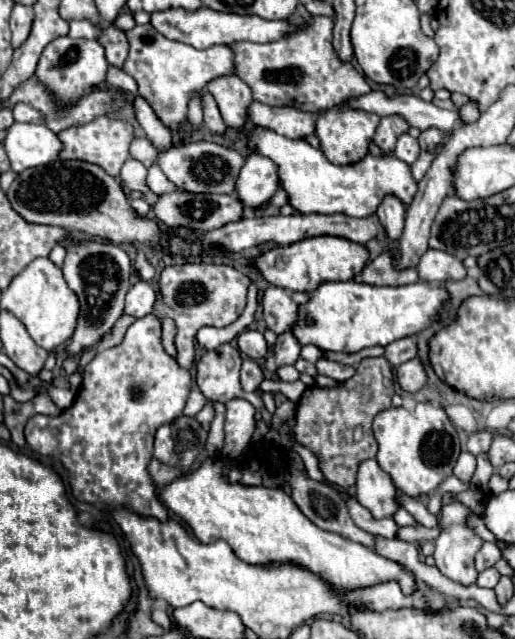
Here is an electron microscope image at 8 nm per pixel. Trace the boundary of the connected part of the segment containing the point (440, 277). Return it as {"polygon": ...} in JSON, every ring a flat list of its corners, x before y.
{"polygon":[[427,250,419,264,417,274,425,282,449,282,449,280,463,280,465,266,453,254,443,250]]}

